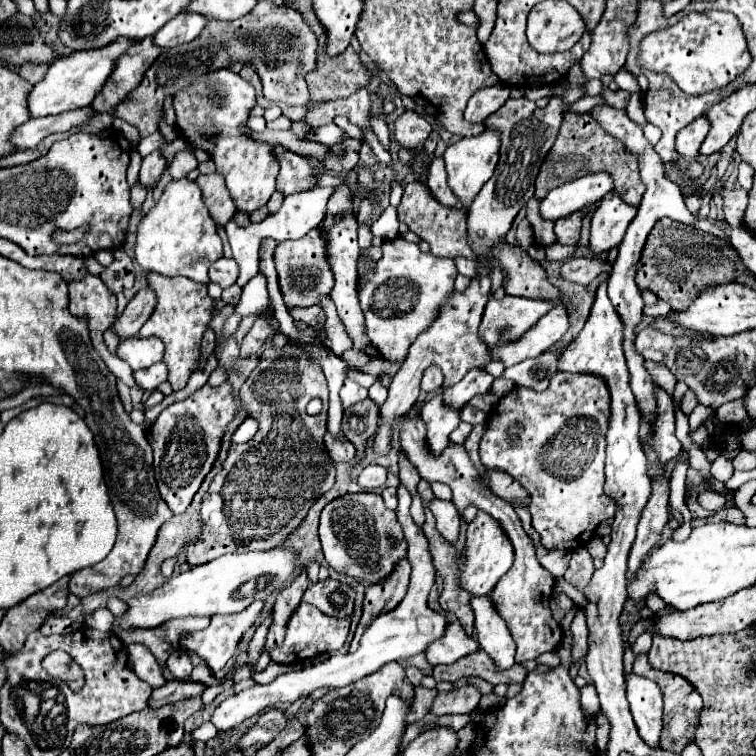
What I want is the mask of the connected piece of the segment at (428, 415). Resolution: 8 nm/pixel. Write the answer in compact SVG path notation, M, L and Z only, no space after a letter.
M435 395L423 405L419 417L427 427L425 441L429 441L429 449L433 449L433 453L441 453L449 443L449 433L459 425L459 411L445 407L443 397Z

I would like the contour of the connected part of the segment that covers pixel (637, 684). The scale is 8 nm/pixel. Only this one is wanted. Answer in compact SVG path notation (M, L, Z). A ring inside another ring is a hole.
M635 673L627 675L627 699L631 703L631 713L639 731L639 737L653 749L661 747L663 729L663 697L661 689Z

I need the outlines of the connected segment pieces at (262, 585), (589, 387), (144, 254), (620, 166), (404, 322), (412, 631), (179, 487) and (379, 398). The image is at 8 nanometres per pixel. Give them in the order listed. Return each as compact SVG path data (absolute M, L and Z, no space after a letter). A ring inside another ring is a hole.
M271 549L271 551L251 551L251 553L227 553L209 563L191 567L165 581L159 589L149 595L137 595L127 601L127 611L123 617L113 621L113 631L133 631L133 629L155 629L169 619L197 615L213 617L217 613L239 613L255 599L265 599L271 593L283 589L297 575L293 549Z
M559 371L549 387L541 393L533 389L513 389L509 395L499 399L495 409L489 413L487 429L481 439L479 455L481 463L487 469L501 469L509 473L521 487L531 495L529 513L533 529L541 535L541 545L545 549L561 549L573 551L583 547L601 521L607 521L615 513L613 501L603 493L605 473L605 433L609 421L609 389L601 377L591 375L573 375ZM511 425L519 425L521 431L517 435L509 435Z
M173 179L167 187L159 203L143 217L137 229L137 247L135 259L145 271L161 273L161 275L183 275L199 283L209 283L209 267L217 259L223 257L221 237L217 235L217 227L209 215L207 205L203 203L201 189L195 181Z
M569 111L563 119L561 125L561 133L555 141L555 145L551 147L549 155L545 157L539 177L535 181L535 195L542 199L547 195L547 189L559 187L565 181L571 181L571 177L585 177L587 173L599 173L605 171L613 177L613 191L623 197L625 202L639 206L645 193L645 185L639 177L639 169L637 169L637 157L633 157L629 151L625 151L625 147L621 145L621 141L617 141L615 137L609 137L601 125L597 125L597 121L593 121L593 117L589 117L589 113L573 113Z
M401 237L385 241L381 249L383 257L377 261L375 271L361 287L359 301L365 315L369 341L373 341L385 359L391 363L401 363L409 345L433 323L441 303L449 299L457 269L453 259L423 253L417 243L409 243Z
M399 485L397 491L399 491L397 517L399 517L399 523L403 527L405 539L409 543L407 559L411 563L411 579L409 579L409 589L407 589L405 599L393 611L379 615L367 627L367 631L361 637L361 645L355 653L333 655L333 657L329 657L321 663L277 675L269 685L253 685L253 687L249 687L241 693L235 693L235 695L227 697L225 701L221 701L215 707L213 715L211 715L211 723L219 731L227 731L227 729L243 723L245 719L249 719L253 715L259 715L263 709L269 709L269 707L277 705L277 703L293 703L297 699L307 699L319 687L345 687L345 685L351 685L353 681L359 681L359 677L367 677L367 675L375 673L385 663L401 661L401 659L413 657L417 653L423 653L435 639L439 639L445 633L445 625L447 625L445 615L435 613L427 605L427 595L433 587L433 575L435 575L435 565L433 565L433 559L431 559L431 553L429 553L427 537L421 531L421 527L417 527L411 519L411 513L409 513L411 495L409 495L409 491L403 485Z
M205 385L183 401L173 403L165 411L161 411L157 421L147 429L147 441L155 457L153 467L157 487L175 515L185 513L203 479L213 469L213 463L217 461L221 449L221 439L227 431L227 425L235 419L237 409L239 405L231 385Z
M376 381L368 389L368 397L372 399L379 407L381 407L387 399L388 391Z

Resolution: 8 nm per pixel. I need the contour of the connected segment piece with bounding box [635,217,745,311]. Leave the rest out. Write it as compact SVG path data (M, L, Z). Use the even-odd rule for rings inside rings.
M661 219L651 229L647 243L641 251L641 261L637 263L637 287L655 291L655 295L671 303L673 311L683 311L693 301L695 293L705 285L721 285L737 281L737 275L745 271L735 249L719 245L711 235L691 229L673 219Z

